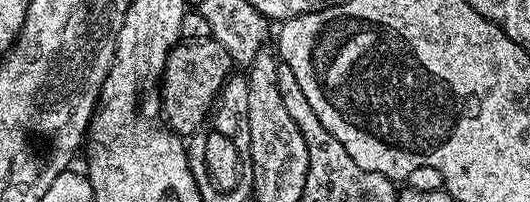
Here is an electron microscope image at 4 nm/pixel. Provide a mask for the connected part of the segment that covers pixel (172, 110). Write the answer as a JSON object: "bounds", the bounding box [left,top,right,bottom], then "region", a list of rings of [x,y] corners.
{"bounds":[160,37,235,133],"region":[[[212,37],[179,42],[170,51],[160,84],[160,99],[164,106],[164,119],[165,115],[167,119],[165,122],[179,133],[187,133],[193,127],[200,126],[205,119],[207,122],[219,102],[223,87],[231,78],[230,67],[234,66],[235,61],[228,48]]]}

